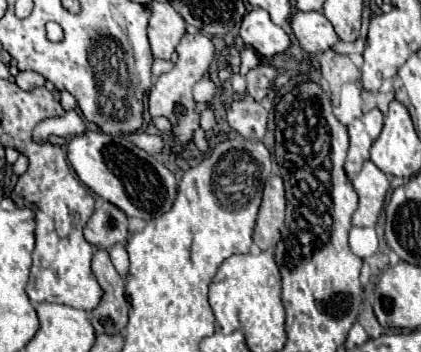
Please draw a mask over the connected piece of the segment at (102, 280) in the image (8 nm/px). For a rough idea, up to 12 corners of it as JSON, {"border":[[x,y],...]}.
{"border":[[107,251],[93,253],[91,271],[103,289],[89,313],[95,333],[123,333],[129,303],[123,277]]}

